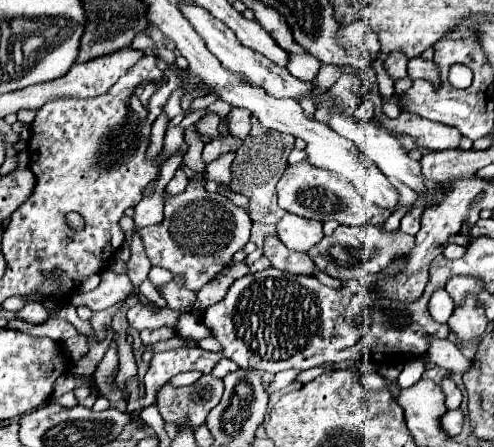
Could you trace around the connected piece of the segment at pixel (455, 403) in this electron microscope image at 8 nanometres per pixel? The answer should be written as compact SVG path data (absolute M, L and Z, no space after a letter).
M443 378L441 390L443 390L443 394L445 394L445 406L447 406L449 410L457 410L457 408L461 406L463 396L461 396L459 388L455 386L455 382L453 382L451 378Z

